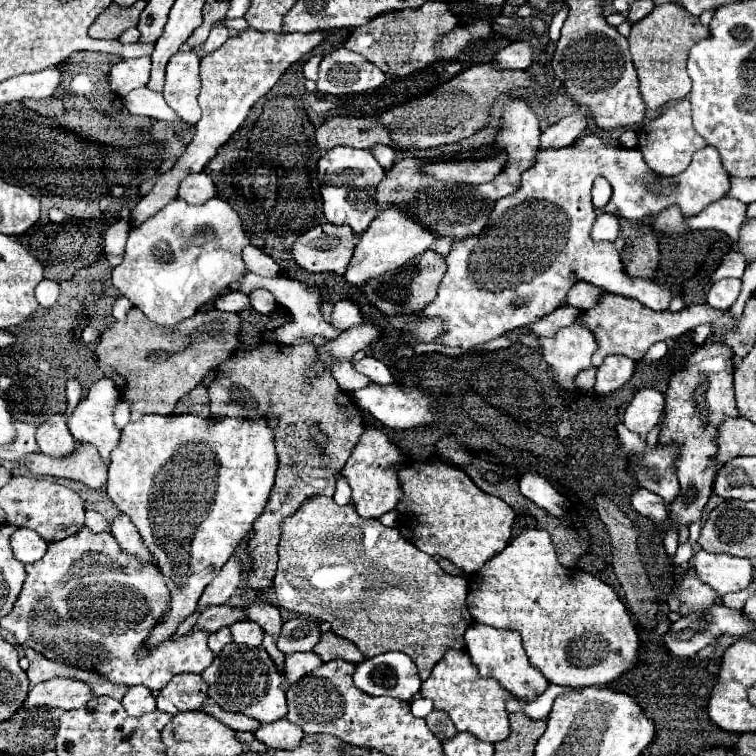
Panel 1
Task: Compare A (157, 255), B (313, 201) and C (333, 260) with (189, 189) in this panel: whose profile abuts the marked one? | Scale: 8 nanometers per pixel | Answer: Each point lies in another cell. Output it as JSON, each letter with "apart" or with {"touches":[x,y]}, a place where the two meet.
{"A":{"touches":[192,203]},"B":{"touches":[213,182]},"C":"apart"}

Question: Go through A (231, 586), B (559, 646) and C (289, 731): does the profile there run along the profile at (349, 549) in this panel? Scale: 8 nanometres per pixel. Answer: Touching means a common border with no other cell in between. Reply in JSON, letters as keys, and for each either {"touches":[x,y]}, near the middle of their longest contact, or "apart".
{"A":"apart","B":{"touches":[465,601]},"C":"apart"}

